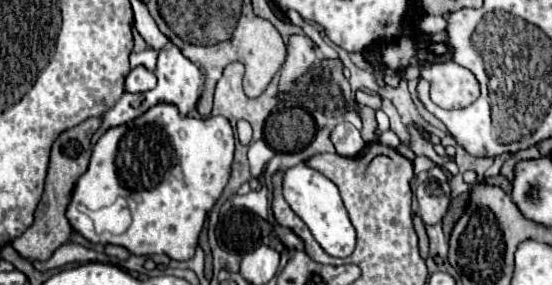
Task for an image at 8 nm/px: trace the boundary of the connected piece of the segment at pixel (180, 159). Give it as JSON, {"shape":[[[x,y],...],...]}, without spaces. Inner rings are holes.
{"shape":[[[156,103],[138,119],[110,127],[98,139],[90,165],[76,183],[66,217],[90,243],[120,245],[138,257],[164,253],[170,259],[188,261],[196,253],[208,213],[230,179],[232,159],[234,133],[228,119],[184,117],[172,103]],[[78,203],[88,207],[82,207],[86,215],[78,211]]]}

